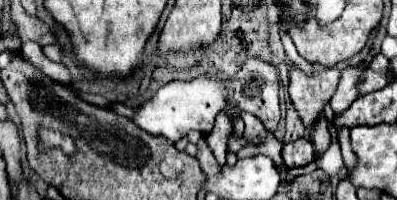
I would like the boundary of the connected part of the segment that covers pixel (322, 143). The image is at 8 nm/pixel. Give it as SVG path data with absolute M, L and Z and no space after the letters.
M321 117L323 121L317 121L317 125L313 127L313 133L311 139L313 139L313 145L315 145L315 159L319 159L331 145L331 133L329 133L329 127L327 127L327 121L325 117Z

